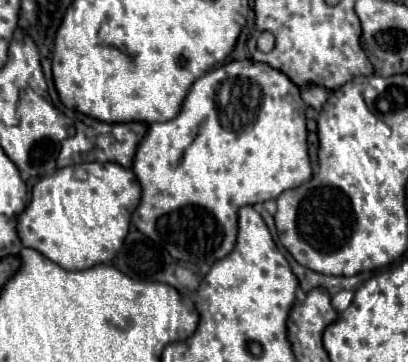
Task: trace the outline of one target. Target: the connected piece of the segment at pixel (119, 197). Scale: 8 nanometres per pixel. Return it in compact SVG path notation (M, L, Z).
M80 163L54 171L42 177L32 187L30 205L18 215L18 237L24 247L40 251L44 257L68 271L90 269L100 263L108 263L120 251L124 237L130 227L130 215L140 201L140 183L131 168L120 167L118 163Z

